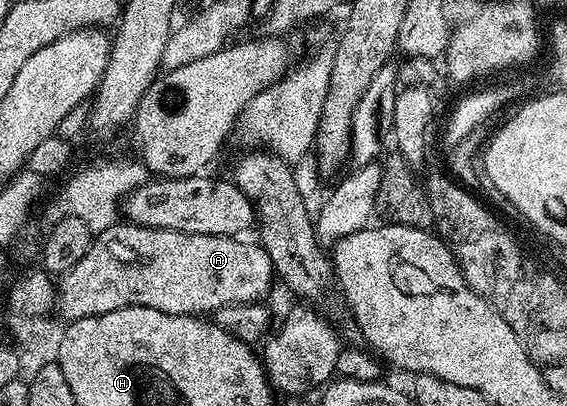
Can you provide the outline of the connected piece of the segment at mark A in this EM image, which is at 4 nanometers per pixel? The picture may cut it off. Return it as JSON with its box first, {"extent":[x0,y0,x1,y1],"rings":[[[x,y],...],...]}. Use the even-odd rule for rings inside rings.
{"extent":[54,222,272,322],"rings":[[[117,222],[95,233],[90,250],[86,250],[82,262],[59,277],[54,308],[57,313],[60,311],[59,319],[64,322],[101,316],[126,306],[146,306],[179,316],[200,316],[212,314],[216,309],[230,307],[231,304],[263,301],[263,296],[272,288],[272,280],[272,263],[259,243],[247,244],[244,238],[235,236],[186,234],[178,230],[140,228],[136,224]]]}

